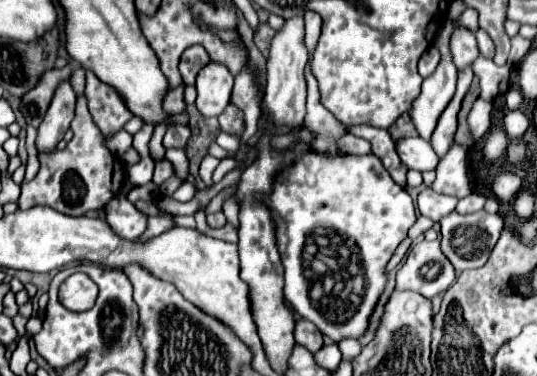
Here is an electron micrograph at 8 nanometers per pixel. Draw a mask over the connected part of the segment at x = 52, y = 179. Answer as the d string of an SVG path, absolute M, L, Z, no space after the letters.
M85 95L77 97L75 119L71 121L73 139L63 151L39 153L39 173L35 179L21 187L17 201L19 209L31 209L33 205L47 205L63 215L85 215L87 211L101 209L119 193L125 181L125 165L103 145L103 135L95 125L87 109Z

